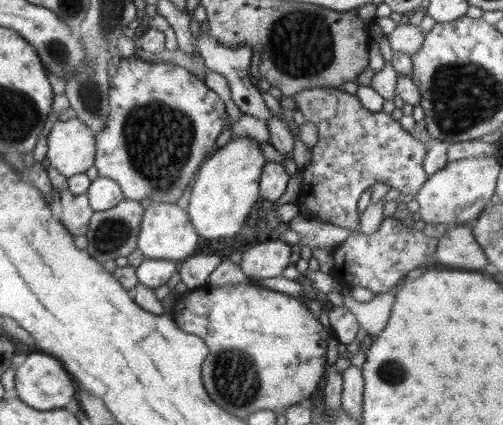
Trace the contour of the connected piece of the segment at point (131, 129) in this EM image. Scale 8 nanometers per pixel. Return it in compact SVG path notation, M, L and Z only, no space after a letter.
M135 55L130 57L124 57L118 69L116 69L116 75L109 81L109 113L106 121L106 126L98 132L95 136L96 141L96 154L95 163L98 170L98 177L110 178L120 185L122 194L125 199L134 200L139 202L144 198L150 198L152 202L168 202L176 203L176 201L182 196L185 188L190 180L194 179L196 170L199 170L200 165L205 161L210 151L214 148L215 142L224 130L224 119L227 116L225 102L214 92L210 90L204 81L199 80L198 76L188 72L186 67L181 68L174 64L164 62L162 64L150 64L141 60Z

